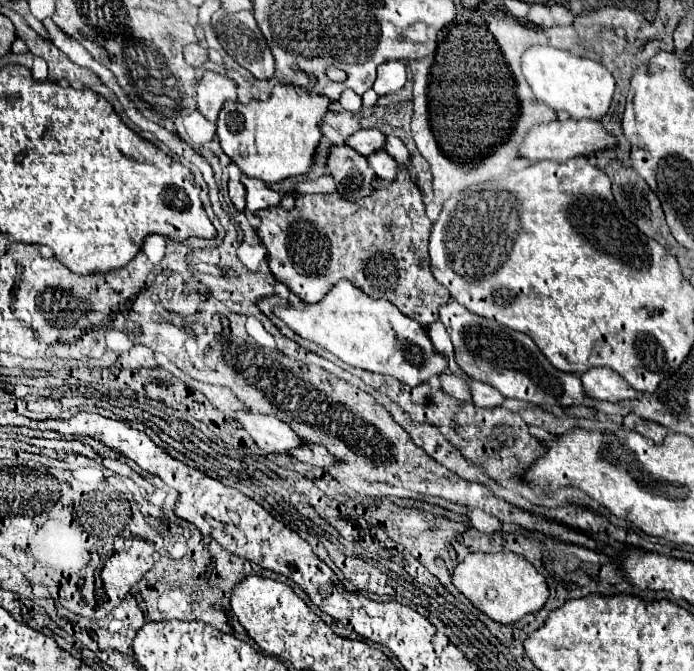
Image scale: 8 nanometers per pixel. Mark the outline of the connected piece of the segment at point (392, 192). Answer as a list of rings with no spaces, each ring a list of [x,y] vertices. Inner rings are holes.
[[[400,168],[396,182],[374,180],[374,194],[362,198],[352,204],[340,198],[340,194],[310,194],[300,196],[296,200],[296,208],[292,212],[282,206],[272,206],[258,212],[262,224],[258,228],[260,240],[268,248],[268,264],[278,282],[286,284],[296,296],[304,302],[314,304],[322,300],[326,290],[334,288],[334,284],[342,278],[350,280],[356,288],[360,288],[370,298],[388,300],[398,306],[406,316],[414,318],[424,328],[438,320],[440,304],[450,300],[450,292],[436,282],[430,272],[430,256],[428,256],[428,238],[432,222],[426,216],[426,206],[422,202],[422,194],[416,184],[410,180],[408,172]]]

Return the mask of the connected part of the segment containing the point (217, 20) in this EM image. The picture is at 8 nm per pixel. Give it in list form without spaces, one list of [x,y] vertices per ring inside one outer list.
[[[218,10],[212,16],[212,28],[218,36],[218,42],[226,50],[226,54],[230,54],[240,66],[250,70],[258,80],[270,80],[274,76],[274,56],[272,56],[264,36],[262,36],[252,12],[232,14],[232,12],[226,12],[226,10]]]

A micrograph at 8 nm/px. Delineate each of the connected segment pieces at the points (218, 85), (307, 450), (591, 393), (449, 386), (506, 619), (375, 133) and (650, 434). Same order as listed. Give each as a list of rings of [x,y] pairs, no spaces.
[[[206,72],[204,78],[198,82],[198,110],[210,120],[218,120],[218,112],[226,100],[238,100],[236,84],[228,76],[220,76],[214,72]]]
[[[304,444],[302,448],[296,448],[290,452],[294,458],[298,458],[300,462],[306,462],[306,464],[312,464],[316,468],[322,468],[322,470],[328,470],[330,466],[334,466],[338,460],[322,446],[316,446],[316,444]]]
[[[590,368],[580,376],[580,380],[584,394],[592,400],[604,400],[616,404],[620,400],[638,398],[638,392],[612,368]]]
[[[444,372],[440,376],[440,382],[442,382],[442,388],[454,396],[456,400],[470,400],[472,402],[472,394],[470,394],[470,386],[468,382],[464,382],[464,378],[460,376],[454,376],[452,372]]]
[[[474,552],[460,562],[452,572],[452,584],[462,592],[480,612],[492,618],[498,624],[512,624],[526,614],[538,612],[548,600],[546,580],[536,568],[518,554],[500,552],[500,554],[484,554]]]
[[[368,128],[368,130],[358,130],[356,134],[352,134],[346,140],[348,146],[352,146],[354,150],[358,150],[364,156],[370,156],[370,152],[378,152],[386,148],[386,136],[382,140],[382,132],[376,128]]]
[[[642,418],[636,422],[636,428],[634,428],[634,430],[640,432],[642,436],[646,436],[646,438],[658,442],[658,444],[660,444],[660,442],[666,438],[666,434],[668,434],[668,428],[662,428],[660,424],[650,422],[650,420],[642,420]]]

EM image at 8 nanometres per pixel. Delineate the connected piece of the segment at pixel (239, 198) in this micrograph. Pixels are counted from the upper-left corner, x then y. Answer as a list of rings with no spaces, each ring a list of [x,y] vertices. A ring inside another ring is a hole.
[[[230,182],[228,184],[228,194],[230,194],[230,200],[234,202],[234,206],[238,210],[244,210],[246,198],[244,198],[244,186],[242,186],[242,182]]]

